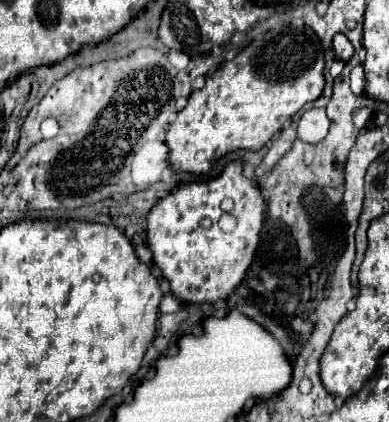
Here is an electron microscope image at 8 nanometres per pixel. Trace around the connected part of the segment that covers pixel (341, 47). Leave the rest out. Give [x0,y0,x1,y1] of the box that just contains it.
[332,34,354,62]

